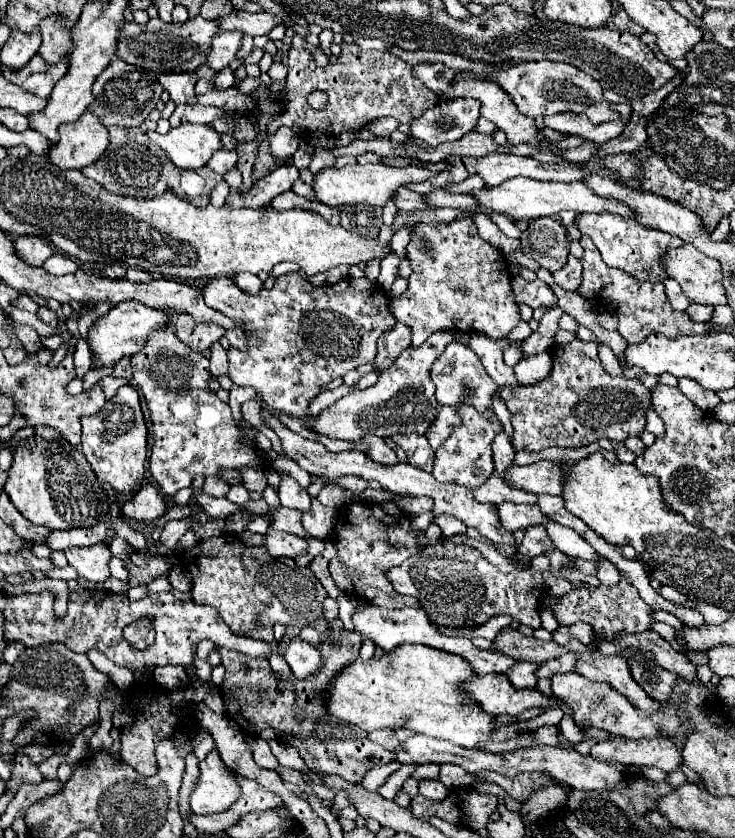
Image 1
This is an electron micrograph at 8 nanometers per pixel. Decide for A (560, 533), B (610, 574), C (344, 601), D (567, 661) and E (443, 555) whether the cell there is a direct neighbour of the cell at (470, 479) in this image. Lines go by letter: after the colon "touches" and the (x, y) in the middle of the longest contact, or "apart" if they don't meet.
A: apart
B: apart
C: apart
D: apart
E: apart

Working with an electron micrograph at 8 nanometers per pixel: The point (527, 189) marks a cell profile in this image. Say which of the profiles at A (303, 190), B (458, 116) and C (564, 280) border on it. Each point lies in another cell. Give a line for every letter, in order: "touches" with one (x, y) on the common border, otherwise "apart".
A: apart
B: apart
C: apart

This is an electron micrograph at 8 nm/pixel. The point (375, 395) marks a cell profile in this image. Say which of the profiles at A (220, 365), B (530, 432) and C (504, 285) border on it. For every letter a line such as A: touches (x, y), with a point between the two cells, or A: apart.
A: apart
B: apart
C: touches (431, 335)

